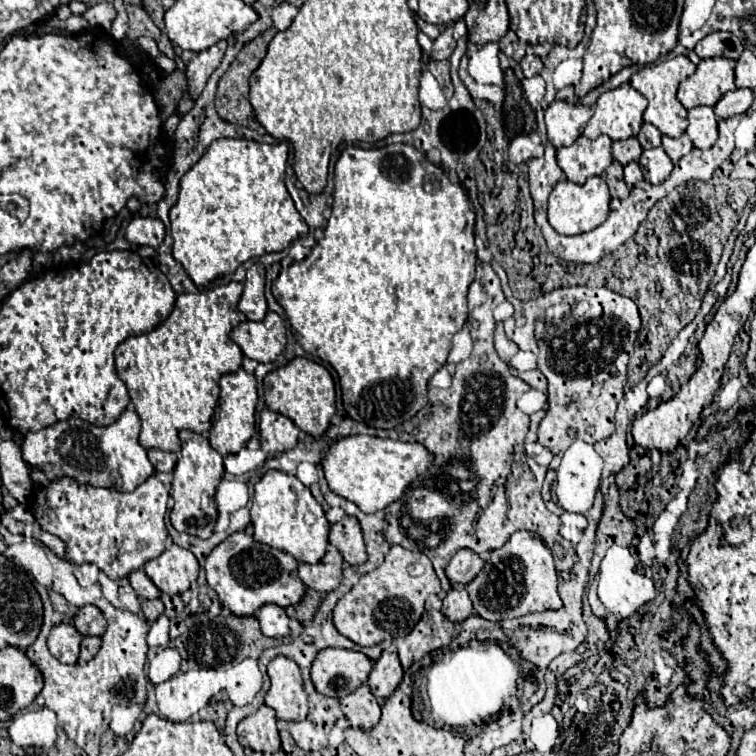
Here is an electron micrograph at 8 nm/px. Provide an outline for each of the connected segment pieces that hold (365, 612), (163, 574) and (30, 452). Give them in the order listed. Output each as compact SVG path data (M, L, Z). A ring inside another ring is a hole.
M392 546L384 562L376 570L364 574L360 582L338 600L334 608L334 626L358 646L376 646L384 640L410 634L424 614L424 602L428 594L438 592L440 580L430 558L422 552L410 552L402 546Z
M176 544L144 566L146 574L160 588L160 592L170 596L186 592L196 582L198 568L196 556Z
M126 410L110 426L94 426L80 418L56 422L40 432L28 432L22 442L22 458L46 474L48 480L60 480L64 476L90 486L116 488L120 492L132 492L138 484L154 474L146 450L138 442L140 418L134 410Z

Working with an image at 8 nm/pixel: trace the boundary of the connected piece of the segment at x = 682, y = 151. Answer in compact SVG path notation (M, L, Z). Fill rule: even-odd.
M682 134L676 140L668 138L668 136L662 136L662 148L672 158L672 162L678 162L682 156L686 156L694 148L694 144L692 144L692 140L686 134Z

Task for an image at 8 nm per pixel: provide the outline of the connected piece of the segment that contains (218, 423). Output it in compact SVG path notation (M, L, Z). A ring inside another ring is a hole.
M238 370L234 374L226 374L220 378L220 400L212 416L212 428L208 432L210 444L216 452L222 456L236 454L246 446L246 442L256 432L256 404L258 404L258 392L256 392L256 378L254 374L248 374L246 370Z

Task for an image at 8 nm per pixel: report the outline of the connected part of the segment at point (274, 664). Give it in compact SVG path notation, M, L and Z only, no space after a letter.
M276 656L268 666L268 676L270 676L272 686L266 692L266 706L274 708L280 720L304 720L308 714L308 696L304 692L298 664L286 656Z

